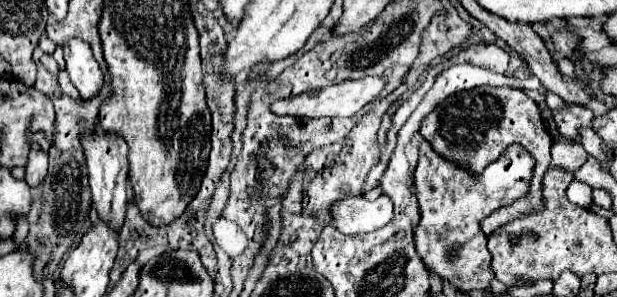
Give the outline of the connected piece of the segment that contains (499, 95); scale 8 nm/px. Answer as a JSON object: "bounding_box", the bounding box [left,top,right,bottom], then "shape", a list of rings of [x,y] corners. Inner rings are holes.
{"bounding_box":[419,86,553,234],"shape":[[[479,86],[479,88],[451,94],[443,102],[439,102],[431,114],[427,114],[423,118],[419,132],[433,146],[433,150],[437,154],[457,162],[459,166],[463,166],[467,170],[473,170],[473,172],[479,172],[487,164],[495,162],[509,144],[521,144],[534,157],[535,168],[533,168],[531,192],[527,192],[525,196],[521,196],[519,200],[509,206],[499,208],[493,214],[489,214],[481,222],[481,230],[485,234],[491,234],[495,228],[511,222],[513,218],[541,210],[541,206],[543,206],[541,182],[543,182],[543,174],[549,166],[549,160],[551,160],[549,150],[551,150],[553,140],[545,130],[545,124],[543,124],[537,104],[523,90],[507,88],[507,86],[501,86],[501,88]]]}

